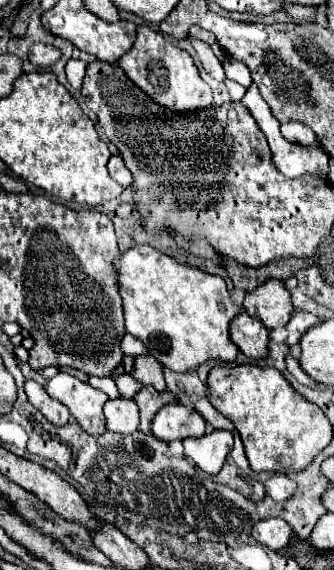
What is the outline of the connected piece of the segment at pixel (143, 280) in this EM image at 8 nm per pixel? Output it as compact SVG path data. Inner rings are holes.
M151 245L127 249L115 263L125 311L127 333L143 341L149 353L175 373L197 369L207 359L235 361L239 349L229 339L229 323L239 307L231 301L225 281L201 269L177 263Z

